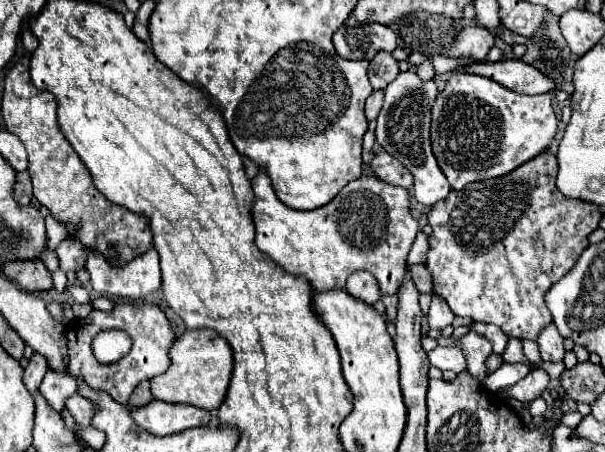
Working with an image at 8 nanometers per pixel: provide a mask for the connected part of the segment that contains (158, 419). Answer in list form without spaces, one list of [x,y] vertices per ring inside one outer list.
[[[151,401],[143,409],[133,409],[131,417],[141,429],[153,435],[181,433],[193,427],[205,427],[211,423],[211,413],[207,409],[191,405],[173,405],[163,401]]]

